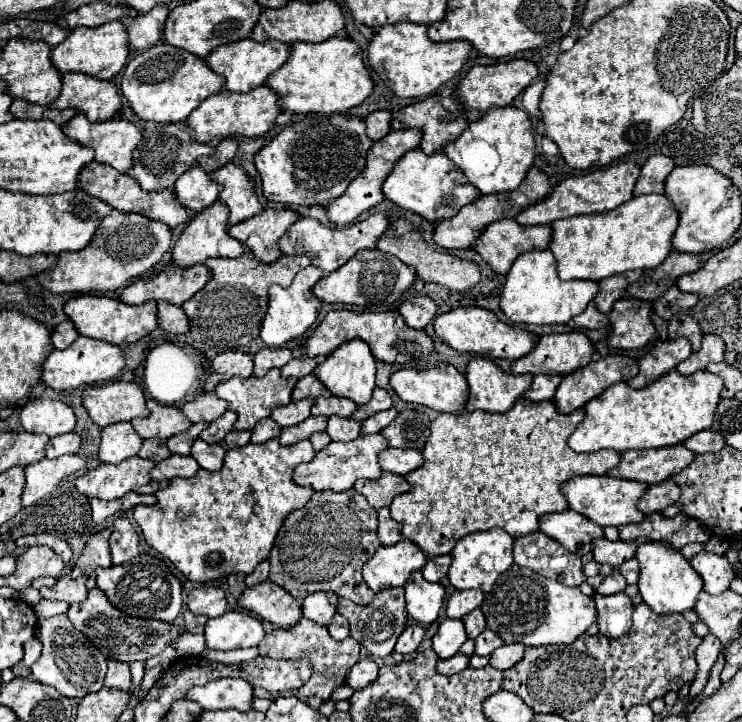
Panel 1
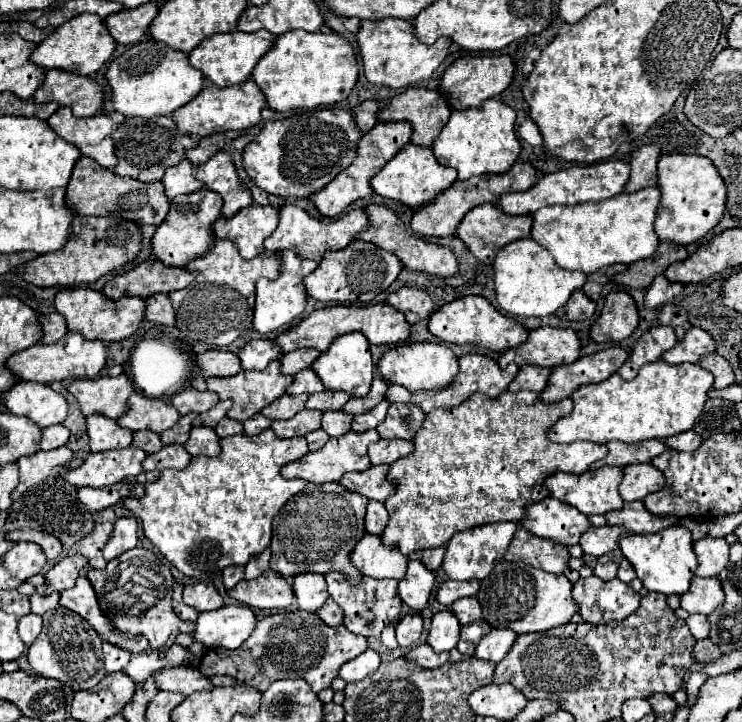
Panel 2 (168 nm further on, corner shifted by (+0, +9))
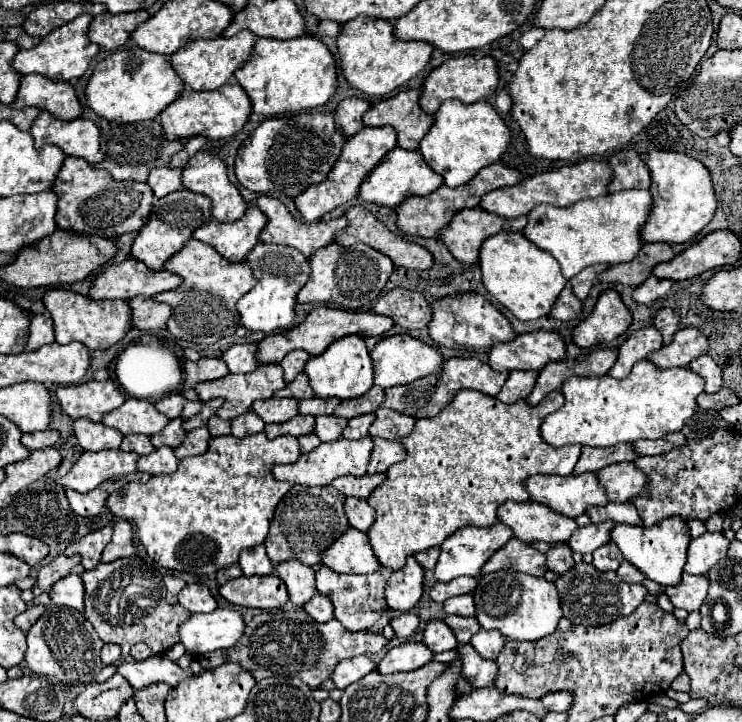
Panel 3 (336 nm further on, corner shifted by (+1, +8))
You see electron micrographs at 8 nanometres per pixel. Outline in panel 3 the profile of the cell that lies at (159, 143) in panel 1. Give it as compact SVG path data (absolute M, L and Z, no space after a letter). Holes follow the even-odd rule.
M157 119L141 121L141 123L109 123L107 129L101 131L101 153L105 159L93 167L107 169L117 181L145 181L145 175L155 167L167 167L173 153L181 151L179 141L167 141L163 137L163 129Z

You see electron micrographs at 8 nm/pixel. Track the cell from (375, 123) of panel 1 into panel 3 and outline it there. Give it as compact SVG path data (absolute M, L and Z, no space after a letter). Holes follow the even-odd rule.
M349 97L349 99L343 99L333 117L335 117L335 123L337 123L337 129L341 131L343 137L351 137L355 135L357 131L363 129L363 123L361 123L361 117L363 113L369 109L369 103L365 99L359 99L359 97Z

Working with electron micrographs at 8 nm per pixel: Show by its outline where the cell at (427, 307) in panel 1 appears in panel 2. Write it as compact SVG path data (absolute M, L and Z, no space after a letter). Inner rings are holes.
M400 288L400 290L392 292L388 296L388 304L402 310L408 324L426 320L434 310L432 298L424 290L418 290L418 288Z

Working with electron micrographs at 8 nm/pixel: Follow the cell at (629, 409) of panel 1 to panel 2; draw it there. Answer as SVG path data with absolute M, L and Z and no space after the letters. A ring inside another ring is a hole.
M656 360L642 366L638 376L630 382L622 380L618 374L612 374L600 384L582 386L576 390L572 394L572 414L558 420L548 436L562 444L576 440L588 440L596 444L606 444L610 440L642 442L650 438L676 436L694 426L696 418L702 414L712 384L714 376L698 364L674 366L664 360Z

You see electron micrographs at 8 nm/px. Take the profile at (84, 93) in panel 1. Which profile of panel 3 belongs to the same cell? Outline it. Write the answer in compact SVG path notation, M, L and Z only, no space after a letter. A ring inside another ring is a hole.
M25 75L13 107L39 107L55 119L71 121L81 115L81 103L71 83L55 83L43 75Z

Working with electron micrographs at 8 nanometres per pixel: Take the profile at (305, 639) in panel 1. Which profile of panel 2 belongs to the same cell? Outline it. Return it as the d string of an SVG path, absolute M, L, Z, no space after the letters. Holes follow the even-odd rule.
M294 610L270 614L260 620L250 638L236 650L208 648L198 668L208 678L216 674L234 676L238 682L252 686L258 692L264 692L274 680L304 678L312 690L320 694L322 690L330 688L330 682L338 676L340 666L362 654L366 648L366 638L348 632L346 626L330 628L316 612ZM254 658L262 658L262 666L266 666L266 670L258 670L258 666L254 666Z

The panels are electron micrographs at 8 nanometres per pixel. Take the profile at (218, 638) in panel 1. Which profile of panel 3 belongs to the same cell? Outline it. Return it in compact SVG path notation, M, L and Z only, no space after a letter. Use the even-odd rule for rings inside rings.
M215 609L213 613L191 615L179 625L181 645L195 655L233 647L241 631L245 631L245 623L235 609Z

